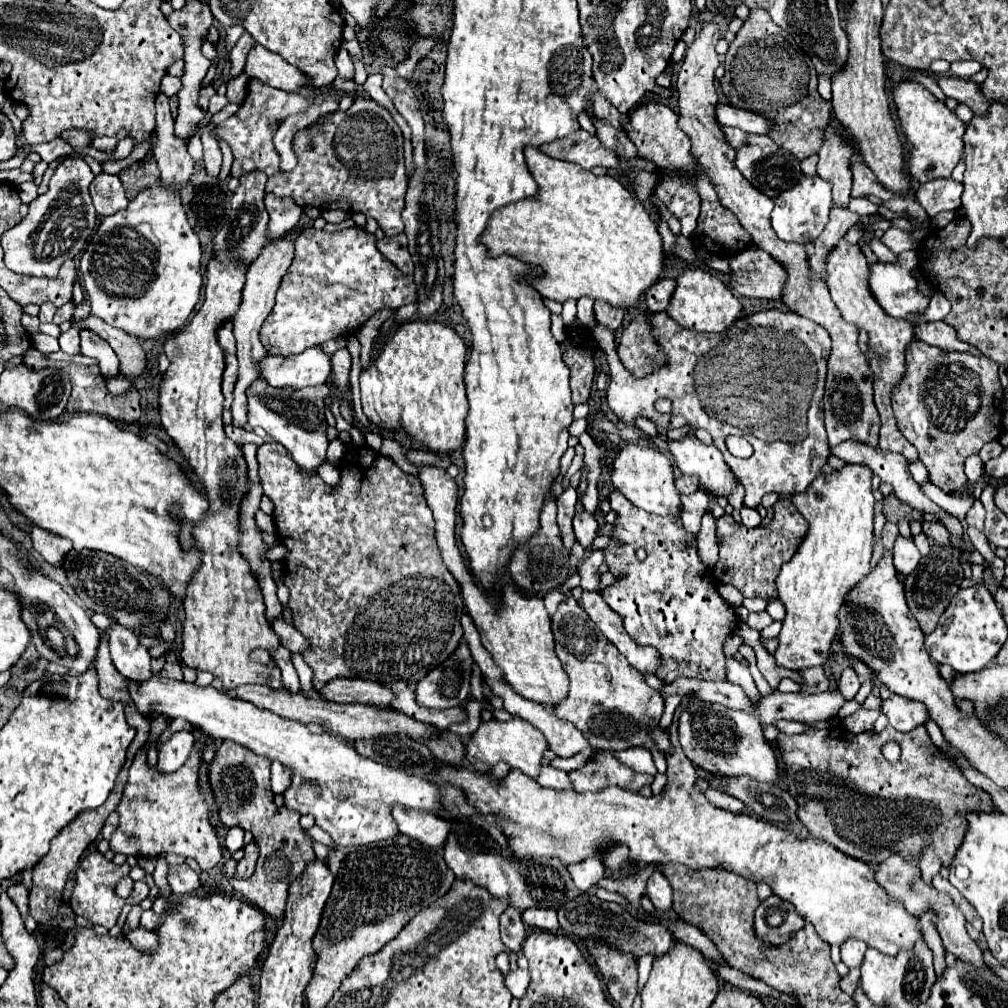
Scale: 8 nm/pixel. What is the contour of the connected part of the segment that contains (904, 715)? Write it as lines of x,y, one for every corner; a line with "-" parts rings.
891,694
887,700
883,700
881,712
887,716
889,724
899,732
913,730
915,726
921,726
923,722
929,720
927,710
921,702
915,702
897,694

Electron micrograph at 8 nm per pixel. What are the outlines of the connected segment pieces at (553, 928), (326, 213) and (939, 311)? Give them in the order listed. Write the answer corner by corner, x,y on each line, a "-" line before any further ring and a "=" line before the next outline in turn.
531,908
531,910
523,910
523,922
545,930
545,932
557,932
559,930
559,922
557,922
557,912
547,910
547,908
=
323,210
323,212
321,212
321,216
323,216
327,222
333,222
333,224
337,224
337,222
343,222
343,220
351,218
351,214
349,214
349,212
345,212
345,210
=
936,291
930,299
930,303
921,316
908,316
906,320
918,325
932,321
943,320
951,311
951,303
945,296

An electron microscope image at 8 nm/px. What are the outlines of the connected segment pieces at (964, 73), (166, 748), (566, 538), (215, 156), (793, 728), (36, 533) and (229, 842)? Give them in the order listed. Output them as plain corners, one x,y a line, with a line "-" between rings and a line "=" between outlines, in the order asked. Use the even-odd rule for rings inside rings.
967,60
967,62
951,62
951,74
957,78
969,78
973,74
977,74
983,66
975,60
=
181,730
181,732
175,732
167,742
161,744
161,750
159,750
159,772
167,774
167,772
173,772
177,770
179,766
183,766
183,762
187,760
191,748
193,748
193,734
189,730
=
567,488
559,498
557,498
557,524
563,536
563,544
567,550
571,550
573,542
575,542
575,534
573,534
573,514
575,514
575,504
577,504
577,490
575,488
=
201,130
201,140
203,140
203,154
205,154
205,172
215,178
221,170
219,144
217,144
215,136
209,130
=
775,722
773,726
783,734
801,734
807,730
807,724
801,722
=
33,528
31,530
31,540
33,548
51,564
57,568
63,568
63,558
71,550
71,542
67,538
59,538
43,528
=
239,826
229,828
227,838
225,838
225,848
229,852
237,852
237,850
243,848
243,830
239,830

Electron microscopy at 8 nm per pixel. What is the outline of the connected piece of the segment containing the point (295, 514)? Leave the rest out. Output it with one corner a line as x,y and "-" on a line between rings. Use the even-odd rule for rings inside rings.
277,442
261,444
257,448
257,464
259,464
259,478
265,490
265,496
269,496
269,500
275,504
273,520
275,520
277,538
287,548
287,556
283,558
283,568
285,568
285,586
289,588
289,608
291,608
293,626
309,640
311,654
301,654
301,656
313,670
315,688
323,688
333,678
363,678
363,680
375,680
383,684
393,684
403,680
415,686
435,666
439,666
449,654
453,654
459,640
463,638
463,630
459,622
463,614
461,590
441,560
441,554
435,542
433,514
423,498
423,488
417,476
403,472
391,458
381,456
373,448
363,448
363,446
353,446
345,452
343,462
337,466
341,472
341,480
335,486
327,486
317,474
303,474
299,466
291,462
291,454
287,454
287,450
283,450
283,446
279,446

